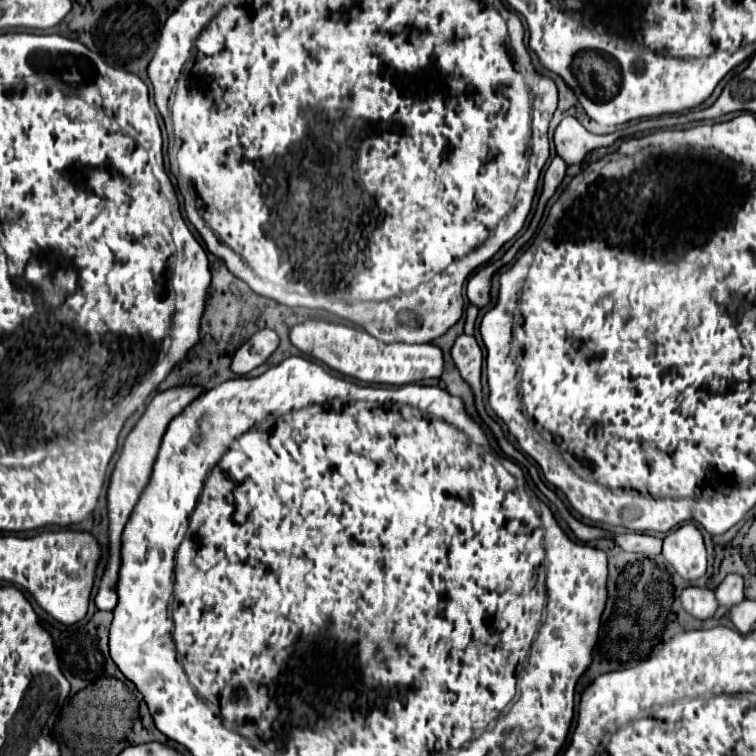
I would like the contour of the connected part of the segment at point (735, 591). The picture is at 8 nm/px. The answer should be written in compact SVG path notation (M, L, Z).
M728 574L724 582L716 588L716 600L722 608L732 608L744 600L744 580L738 574Z

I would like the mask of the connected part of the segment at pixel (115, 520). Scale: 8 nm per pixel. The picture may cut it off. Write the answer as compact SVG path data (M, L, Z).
M170 388L166 392L156 394L152 398L152 402L148 404L144 416L138 420L138 424L134 426L134 430L128 434L128 438L124 442L124 450L122 450L122 454L120 454L120 458L116 462L116 468L112 472L110 486L108 486L108 540L110 542L108 542L106 570L102 574L102 580L100 580L100 586L98 586L98 594L94 598L98 610L114 610L114 606L118 602L116 580L118 580L118 568L120 568L120 538L122 538L122 530L124 530L126 522L130 520L130 514L134 512L134 506L138 504L142 492L146 490L146 486L150 482L152 466L156 462L156 456L158 456L160 442L162 442L162 436L166 432L166 426L192 400L196 400L198 394L202 394L202 388Z

